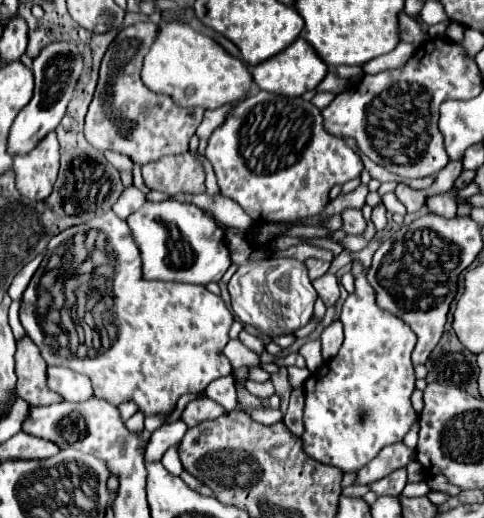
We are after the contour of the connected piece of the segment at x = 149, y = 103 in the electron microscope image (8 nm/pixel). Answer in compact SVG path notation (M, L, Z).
M139 22L123 28L107 48L93 102L85 116L85 138L101 152L113 150L129 156L135 164L149 164L169 154L181 154L203 120L205 108L175 106L169 96L149 92L141 82L139 68L157 36L157 24Z

